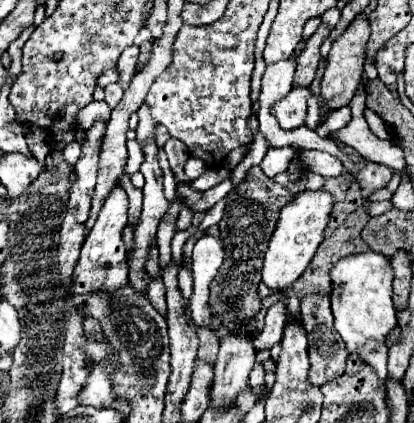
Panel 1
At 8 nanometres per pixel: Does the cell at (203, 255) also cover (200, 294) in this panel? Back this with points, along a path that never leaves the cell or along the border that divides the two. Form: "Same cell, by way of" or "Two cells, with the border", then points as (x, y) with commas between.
Same cell, by way of (202, 275)

